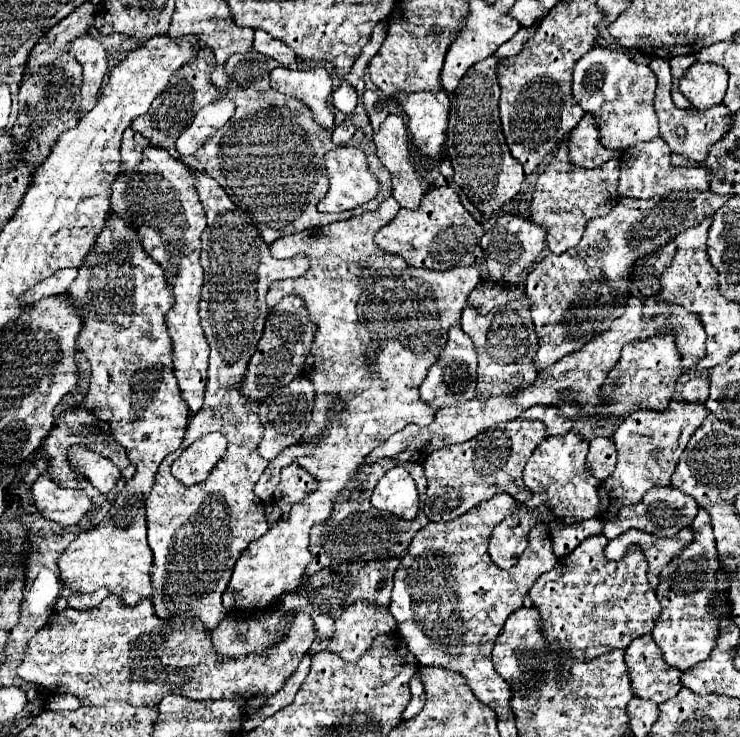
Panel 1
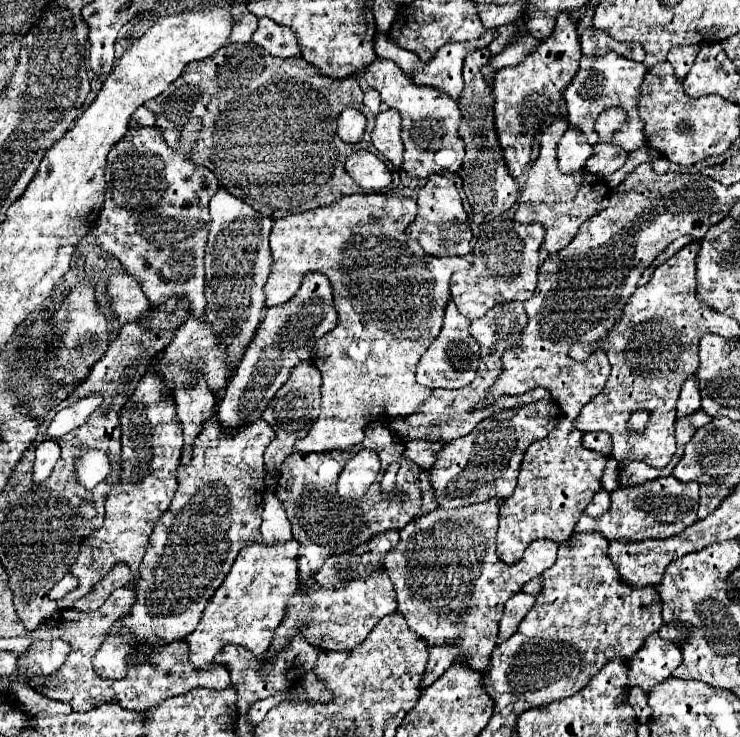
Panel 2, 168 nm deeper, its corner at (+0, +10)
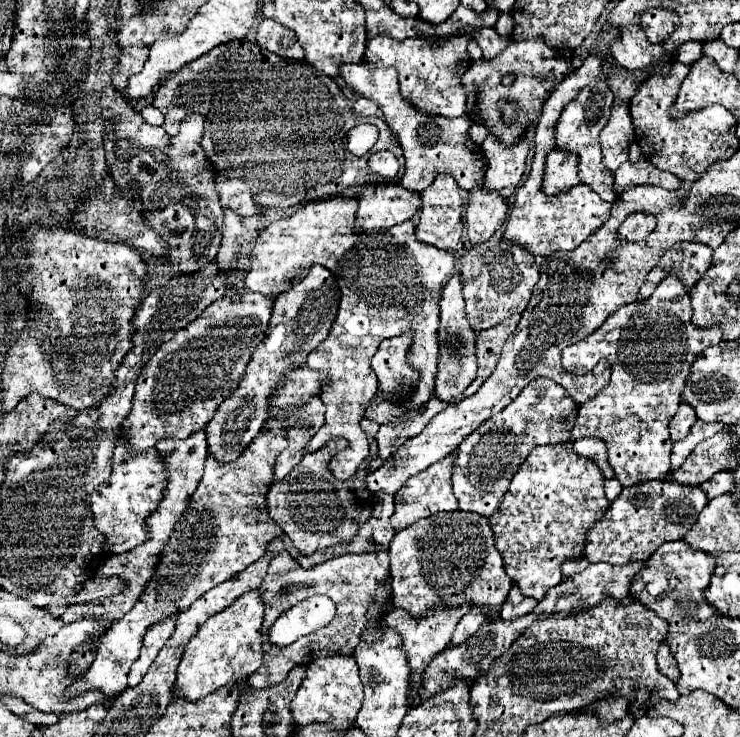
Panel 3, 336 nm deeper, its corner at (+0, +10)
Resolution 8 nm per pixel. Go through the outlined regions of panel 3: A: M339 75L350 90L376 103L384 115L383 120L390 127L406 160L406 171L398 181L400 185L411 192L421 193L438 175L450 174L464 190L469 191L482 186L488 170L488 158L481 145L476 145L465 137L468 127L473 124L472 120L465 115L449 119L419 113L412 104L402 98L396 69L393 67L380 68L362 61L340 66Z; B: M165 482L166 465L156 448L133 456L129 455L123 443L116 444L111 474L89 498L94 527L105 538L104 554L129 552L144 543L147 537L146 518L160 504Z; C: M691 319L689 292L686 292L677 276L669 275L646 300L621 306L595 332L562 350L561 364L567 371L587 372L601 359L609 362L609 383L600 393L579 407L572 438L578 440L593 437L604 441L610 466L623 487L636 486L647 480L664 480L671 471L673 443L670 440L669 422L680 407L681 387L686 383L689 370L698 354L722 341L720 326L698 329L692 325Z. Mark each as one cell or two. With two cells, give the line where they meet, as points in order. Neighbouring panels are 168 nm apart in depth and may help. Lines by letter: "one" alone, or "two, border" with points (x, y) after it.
A: one
B: one
C: one

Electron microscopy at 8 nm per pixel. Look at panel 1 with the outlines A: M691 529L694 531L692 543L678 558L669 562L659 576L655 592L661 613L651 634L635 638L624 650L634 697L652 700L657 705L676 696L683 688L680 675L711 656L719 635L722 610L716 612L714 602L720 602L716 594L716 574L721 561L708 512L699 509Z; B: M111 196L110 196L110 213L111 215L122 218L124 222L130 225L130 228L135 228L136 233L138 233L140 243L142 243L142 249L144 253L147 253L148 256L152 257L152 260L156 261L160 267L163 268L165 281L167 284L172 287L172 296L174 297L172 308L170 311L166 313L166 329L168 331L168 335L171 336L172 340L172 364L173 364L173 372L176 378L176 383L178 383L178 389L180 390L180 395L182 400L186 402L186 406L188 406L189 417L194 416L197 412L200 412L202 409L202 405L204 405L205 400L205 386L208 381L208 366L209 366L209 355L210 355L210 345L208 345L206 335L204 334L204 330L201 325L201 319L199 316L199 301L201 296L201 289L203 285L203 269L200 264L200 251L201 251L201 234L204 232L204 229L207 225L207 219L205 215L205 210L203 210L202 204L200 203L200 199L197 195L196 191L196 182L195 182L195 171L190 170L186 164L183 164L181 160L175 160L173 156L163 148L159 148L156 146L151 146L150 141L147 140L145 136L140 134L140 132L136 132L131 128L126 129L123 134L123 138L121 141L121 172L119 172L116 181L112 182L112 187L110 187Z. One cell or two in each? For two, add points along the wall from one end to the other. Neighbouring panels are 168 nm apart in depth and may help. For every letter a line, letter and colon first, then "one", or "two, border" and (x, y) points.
A: two, border (651, 634), (651, 638), (660, 649), (662, 657), (670, 665), (677, 667), (683, 672)
B: two, border (149, 145), (142, 151), (139, 164), (134, 170), (121, 172)

